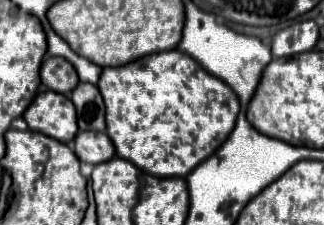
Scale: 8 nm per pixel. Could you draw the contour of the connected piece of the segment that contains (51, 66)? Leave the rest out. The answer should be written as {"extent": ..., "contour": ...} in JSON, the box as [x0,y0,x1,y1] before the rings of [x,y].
{"extent":[42,57,78,93],"contour":[[[46,57],[42,63],[42,83],[58,93],[70,93],[78,85],[78,73],[64,57]]]}

